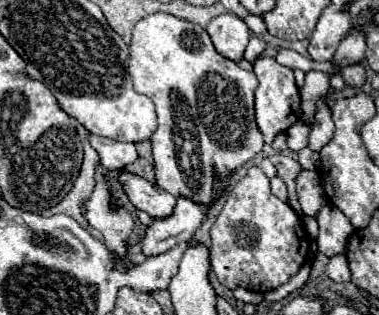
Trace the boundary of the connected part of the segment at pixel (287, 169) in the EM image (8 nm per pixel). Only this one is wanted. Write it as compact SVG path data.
M282 153L272 155L270 161L278 169L278 177L288 185L288 203L290 203L290 207L302 217L302 209L300 209L298 199L296 199L296 177L302 173L302 165L296 159L292 159L288 155L282 155Z

